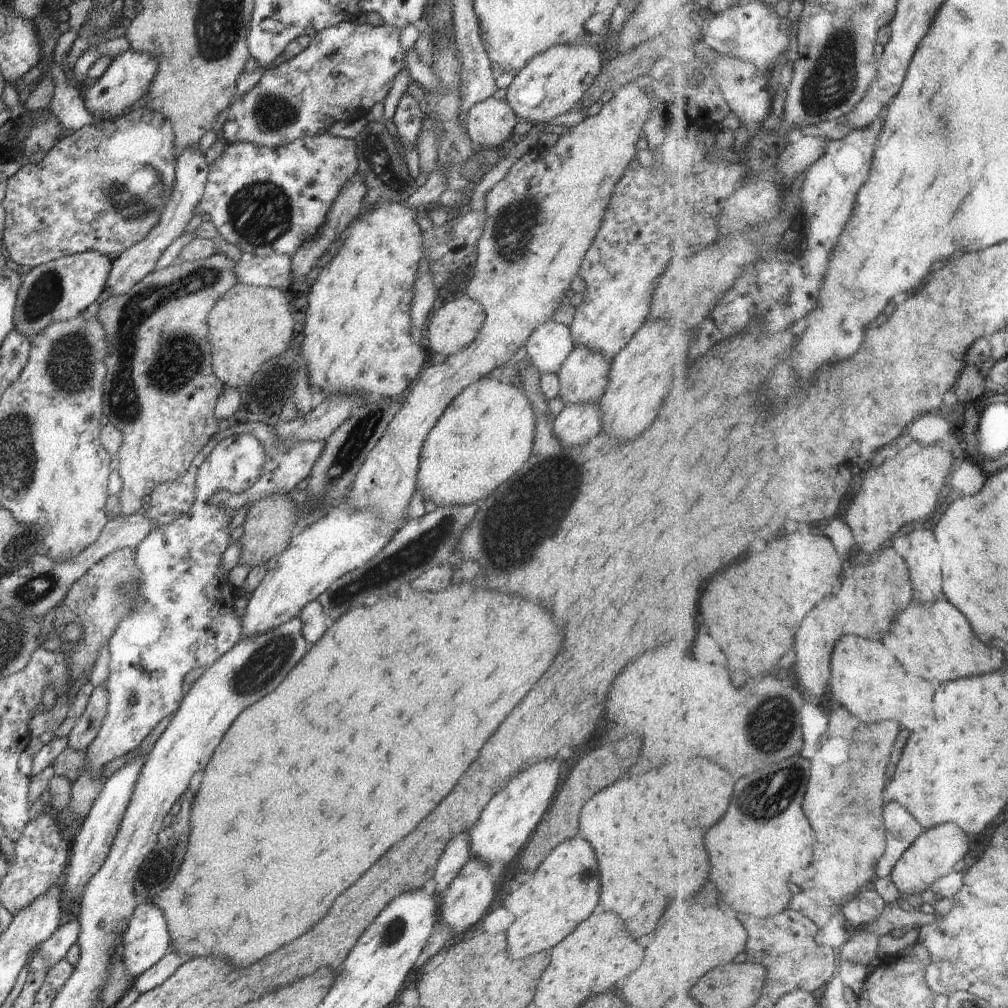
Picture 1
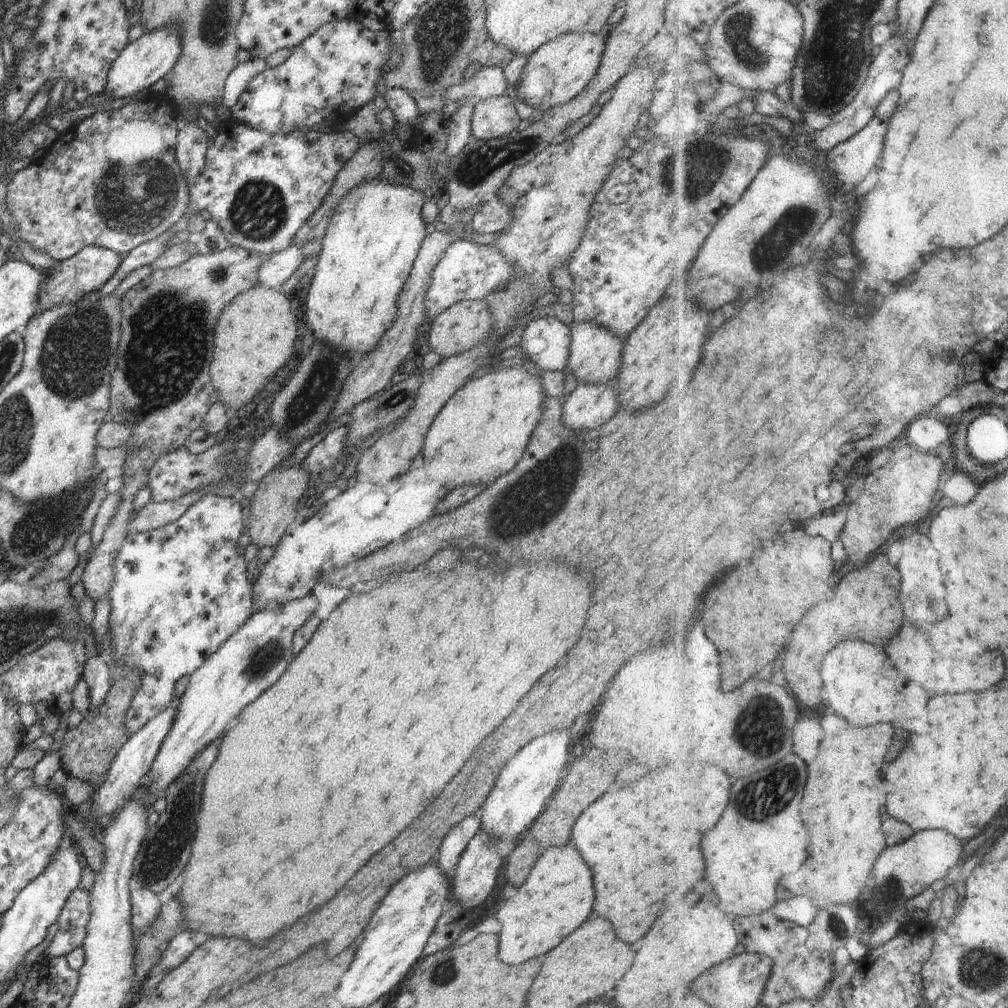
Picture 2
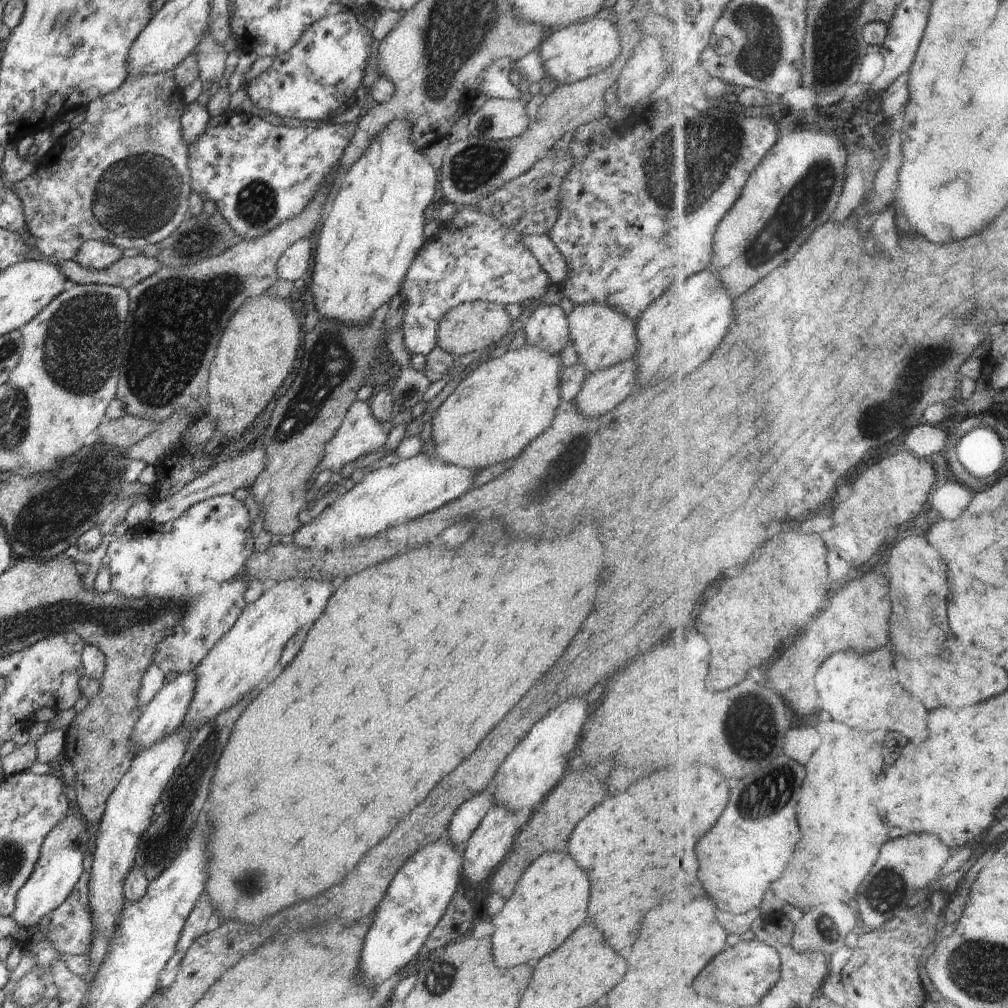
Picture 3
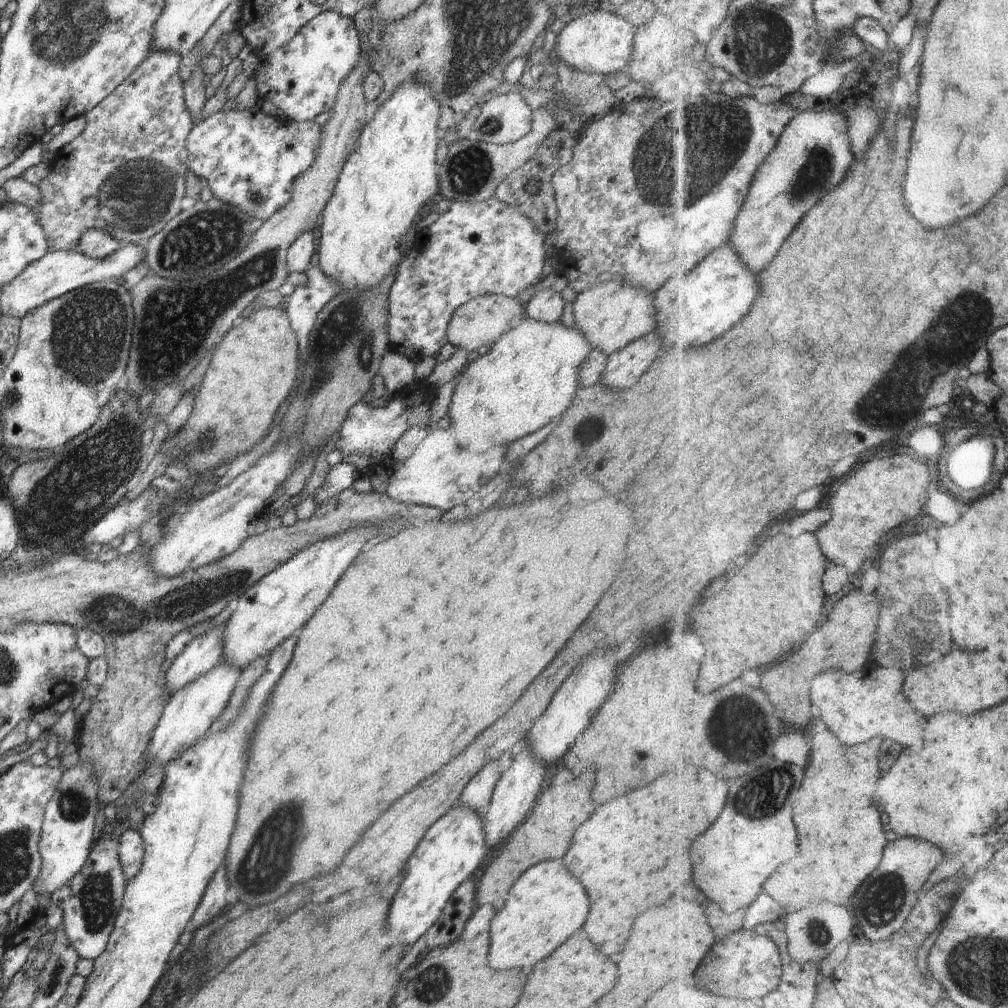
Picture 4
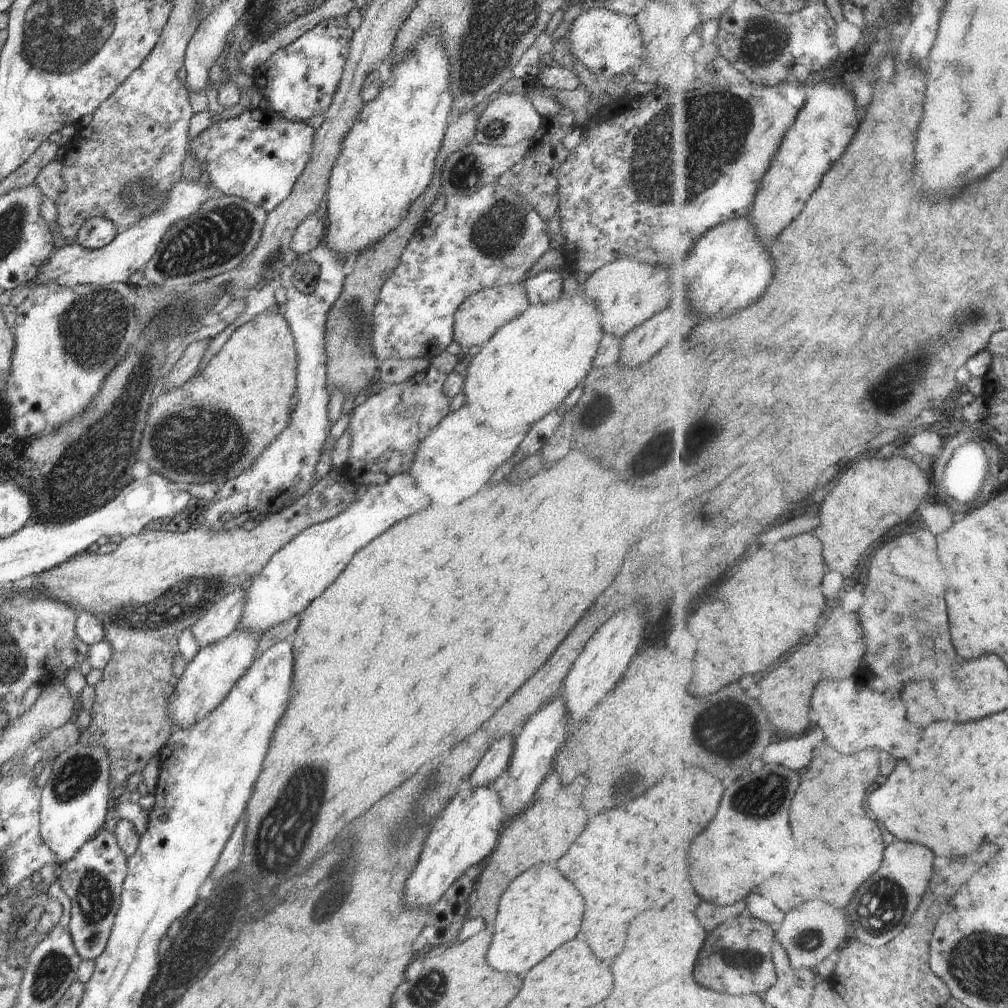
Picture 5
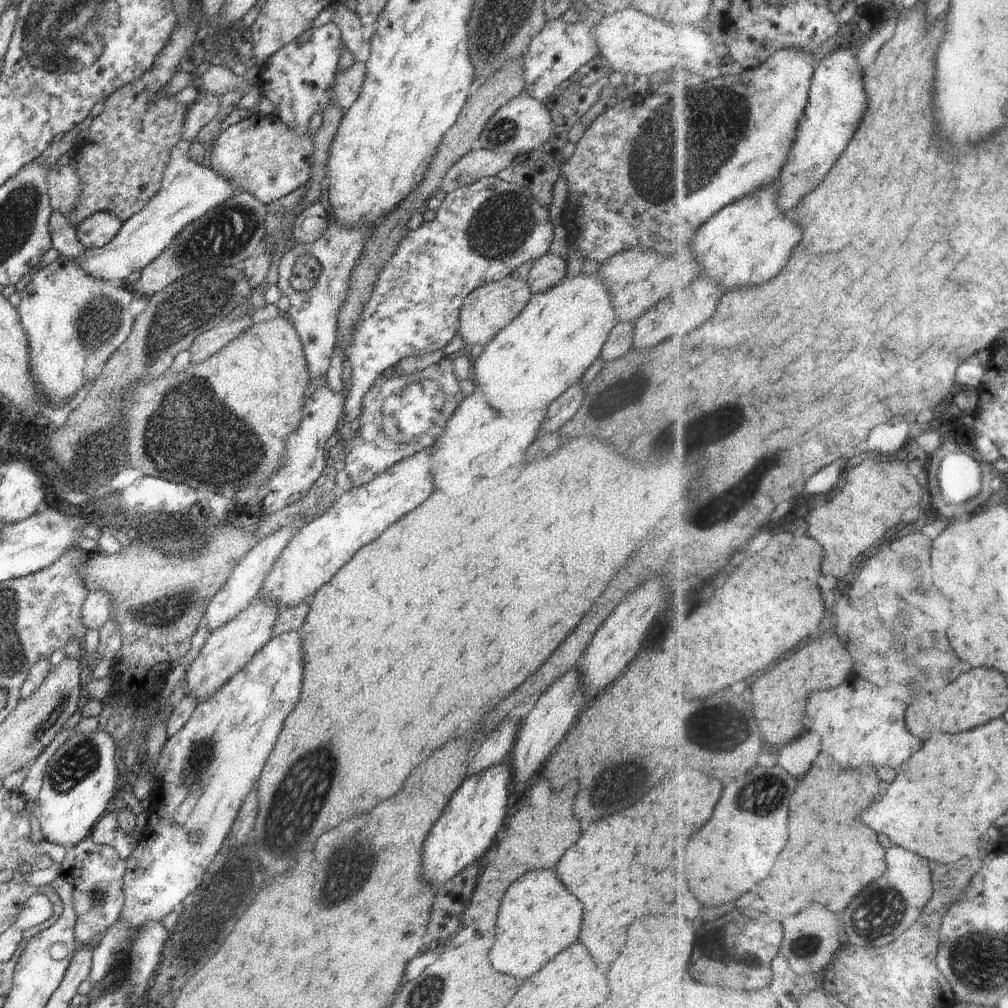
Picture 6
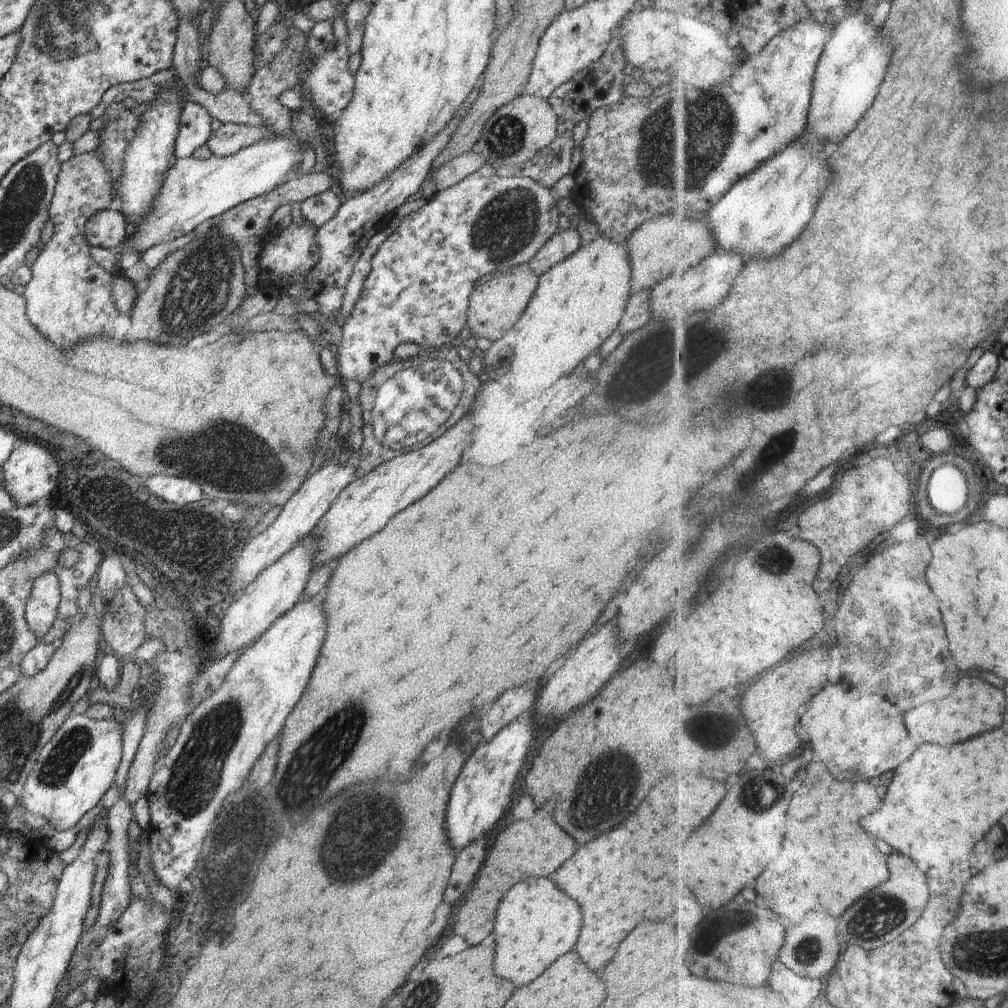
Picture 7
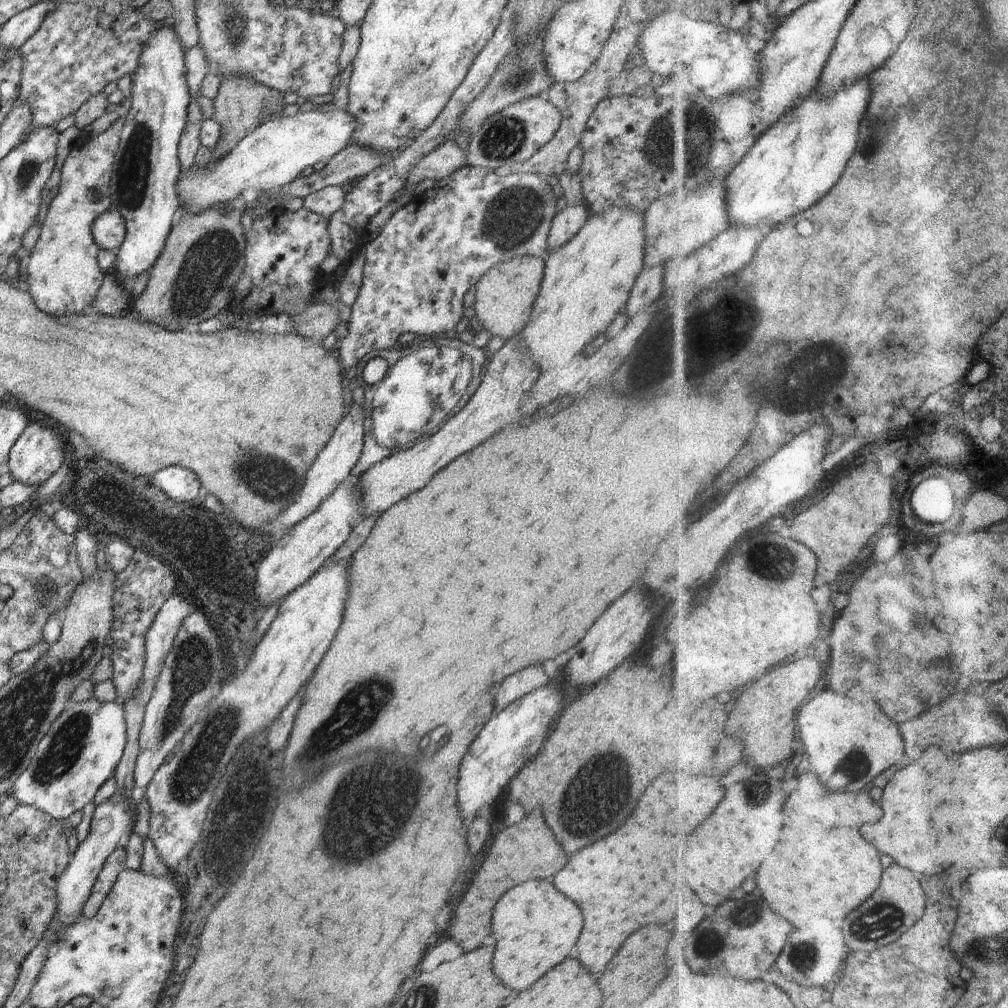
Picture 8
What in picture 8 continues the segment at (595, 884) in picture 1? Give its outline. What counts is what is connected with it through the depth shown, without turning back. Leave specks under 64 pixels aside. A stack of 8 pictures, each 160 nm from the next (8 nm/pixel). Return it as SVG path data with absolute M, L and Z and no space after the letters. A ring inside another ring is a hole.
M530 879L505 892L493 908L491 932L496 939L493 952L493 973L515 993L530 988L545 972L573 955L583 929L582 911L546 879Z

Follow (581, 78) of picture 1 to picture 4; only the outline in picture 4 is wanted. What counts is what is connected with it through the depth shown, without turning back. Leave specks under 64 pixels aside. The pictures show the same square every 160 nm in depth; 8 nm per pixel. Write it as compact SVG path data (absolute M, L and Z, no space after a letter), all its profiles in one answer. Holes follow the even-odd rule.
M607 5L585 16L570 22L558 34L555 51L559 60L570 64L572 68L589 73L610 75L619 71L626 71L632 60L634 50L635 26L628 20L617 16Z

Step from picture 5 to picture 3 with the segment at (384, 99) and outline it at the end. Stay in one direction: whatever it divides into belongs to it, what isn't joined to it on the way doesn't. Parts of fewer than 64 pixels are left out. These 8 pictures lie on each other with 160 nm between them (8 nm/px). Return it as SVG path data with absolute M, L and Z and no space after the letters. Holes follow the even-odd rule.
M392 121L370 144L366 152L341 176L340 186L320 226L312 283L310 306L322 319L343 325L366 325L374 312L401 292L404 277L425 243L424 226L428 205L439 198L438 176L433 164L411 141L411 124Z

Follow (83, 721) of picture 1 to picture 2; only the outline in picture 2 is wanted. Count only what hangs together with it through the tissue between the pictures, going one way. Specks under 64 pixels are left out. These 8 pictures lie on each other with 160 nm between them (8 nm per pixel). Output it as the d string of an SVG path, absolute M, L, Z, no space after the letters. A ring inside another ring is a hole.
M95 655L86 660L82 677L90 690L89 710L99 710L112 684L112 676L106 659Z

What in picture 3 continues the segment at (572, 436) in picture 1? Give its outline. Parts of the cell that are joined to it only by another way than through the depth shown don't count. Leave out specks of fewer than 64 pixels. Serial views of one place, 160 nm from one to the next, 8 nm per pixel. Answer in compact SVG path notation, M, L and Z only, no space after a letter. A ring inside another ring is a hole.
M630 358L628 362L622 361L586 375L580 392L572 401L584 418L602 417L634 392L637 374L632 362Z

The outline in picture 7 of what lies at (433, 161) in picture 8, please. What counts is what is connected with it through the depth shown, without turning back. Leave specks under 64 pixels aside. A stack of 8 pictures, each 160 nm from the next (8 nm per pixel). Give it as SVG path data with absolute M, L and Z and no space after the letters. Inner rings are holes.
M473 150L450 159L433 173L431 190L433 192L450 188L482 168L487 162L486 158Z

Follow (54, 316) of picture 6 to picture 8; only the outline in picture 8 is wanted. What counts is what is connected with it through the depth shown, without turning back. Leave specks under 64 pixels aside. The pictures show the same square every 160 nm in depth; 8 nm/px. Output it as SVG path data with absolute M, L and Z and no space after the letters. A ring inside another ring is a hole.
M112 126L104 134L101 133L95 136L93 140L88 140L84 146L73 144L63 163L58 194L50 203L48 213L40 228L39 239L29 254L30 261L27 267L27 282L30 285L29 293L32 300L42 312L48 312L50 316L69 317L70 315L81 315L93 311L92 306L105 273L99 267L97 261L99 248L92 238L91 224L103 212L112 208L109 182L114 168L116 149L118 148L118 136L120 136L118 128Z

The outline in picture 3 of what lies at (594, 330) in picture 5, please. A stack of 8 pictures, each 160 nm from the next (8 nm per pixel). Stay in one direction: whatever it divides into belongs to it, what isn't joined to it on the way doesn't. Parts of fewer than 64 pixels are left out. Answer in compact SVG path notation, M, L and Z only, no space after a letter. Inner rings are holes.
M526 343L520 350L506 352L504 355L495 359L485 357L481 364L466 375L464 379L456 386L454 392L447 397L444 402L436 409L435 415L431 418L431 439L435 444L435 452L444 461L453 465L458 465L467 469L485 469L496 463L511 463L537 436L540 436L550 426L554 415L558 415L559 405L562 400L559 395L559 372L563 370L562 362L558 355L551 355L544 349L532 346Z

